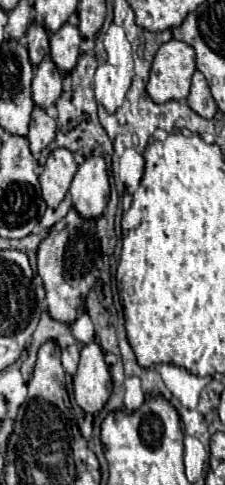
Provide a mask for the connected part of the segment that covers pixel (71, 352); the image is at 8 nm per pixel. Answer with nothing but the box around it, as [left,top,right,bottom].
[62,345,80,375]

